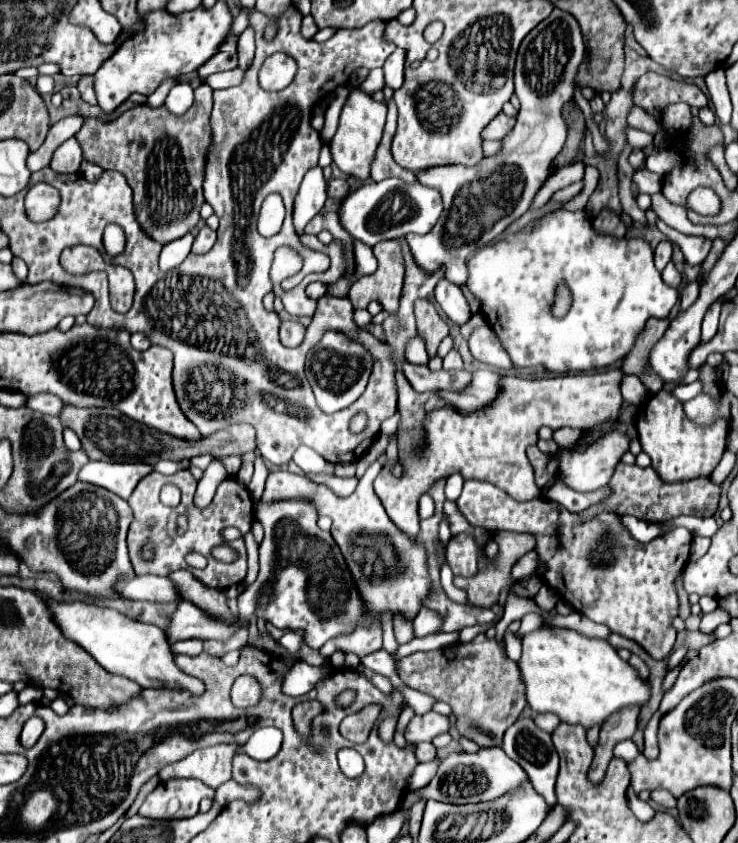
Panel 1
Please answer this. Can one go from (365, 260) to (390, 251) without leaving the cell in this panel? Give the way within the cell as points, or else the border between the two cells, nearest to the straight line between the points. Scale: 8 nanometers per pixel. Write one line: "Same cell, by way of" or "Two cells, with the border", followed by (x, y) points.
Two cells, with the border (351, 286), (360, 280), (362, 276), (374, 274), (378, 269), (378, 260), (374, 256), (372, 247)

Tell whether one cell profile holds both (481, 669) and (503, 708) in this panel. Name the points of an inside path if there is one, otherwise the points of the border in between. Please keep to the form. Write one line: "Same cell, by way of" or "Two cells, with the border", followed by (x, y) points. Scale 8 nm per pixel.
Same cell, by way of (489, 690)

